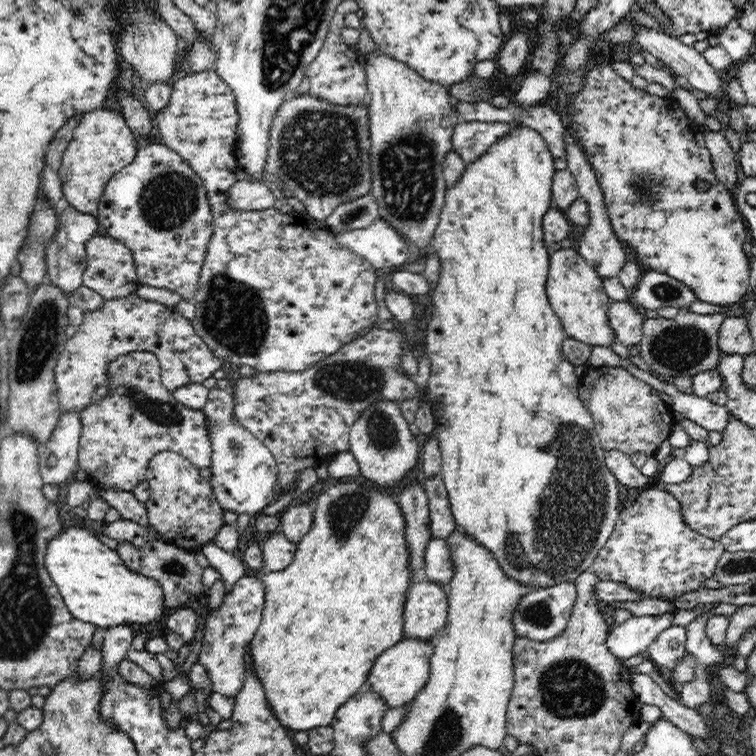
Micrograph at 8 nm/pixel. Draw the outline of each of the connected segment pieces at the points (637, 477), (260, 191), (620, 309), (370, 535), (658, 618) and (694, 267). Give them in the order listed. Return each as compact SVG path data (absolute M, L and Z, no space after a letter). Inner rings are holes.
M606 450L604 462L610 469L610 472L618 479L619 484L624 487L637 487L652 484L653 480L644 476L634 463L631 461L631 455L621 450Z
M255 179L238 180L229 190L228 203L240 211L273 208L276 198L272 187L271 184Z
M611 301L607 310L610 326L614 331L614 338L620 344L636 346L643 337L644 313L630 305L628 301Z
M333 481L330 486L326 486L323 493L316 499L313 506L312 528L297 544L293 561L284 570L265 572L260 576L265 588L265 603L260 627L252 638L252 659L254 659L256 674L260 677L260 683L266 691L268 704L274 711L276 718L279 718L282 726L295 732L331 725L340 706L350 701L352 696L356 696L366 687L368 674L370 674L370 669L372 669L376 658L404 639L405 602L407 590L413 584L411 579L411 554L406 541L406 521L403 510L399 503L394 500L394 497L388 492L383 492L382 489L360 482L337 483Z
M675 610L658 615L634 615L633 618L630 618L627 622L617 623L615 625L615 630L608 636L608 649L620 660L632 658L632 656L636 656L637 654L642 655L664 630L668 630L668 628L674 626L674 615Z
M603 63L587 72L585 78L586 86L579 92L579 95L573 100L573 128L575 128L575 136L582 139L582 147L584 153L592 165L592 169L596 172L600 189L602 189L602 197L610 218L610 225L614 229L616 236L623 240L624 243L632 246L633 250L638 254L638 258L642 260L648 270L654 270L662 274L666 274L675 280L680 280L685 286L694 291L696 300L707 302L721 307L732 308L734 305L744 302L745 295L749 292L750 274L751 274L751 256L744 253L744 242L746 242L746 226L740 221L740 214L735 206L733 191L729 191L722 185L714 175L712 169L711 155L705 144L702 127L694 122L686 111L677 103L669 94L660 98L648 93L648 91L636 88L634 83L622 79L610 67L610 64ZM704 181L707 188L699 188L695 183Z

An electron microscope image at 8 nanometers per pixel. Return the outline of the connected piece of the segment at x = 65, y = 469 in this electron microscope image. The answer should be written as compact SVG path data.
M64 412L61 414L52 436L42 446L39 454L39 471L43 482L56 485L64 490L75 475L78 467L77 456L79 452L80 418L76 412Z

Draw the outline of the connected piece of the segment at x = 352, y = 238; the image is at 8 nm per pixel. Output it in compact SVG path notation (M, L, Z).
M380 216L366 229L344 230L333 237L380 269L400 268L412 252L406 237Z

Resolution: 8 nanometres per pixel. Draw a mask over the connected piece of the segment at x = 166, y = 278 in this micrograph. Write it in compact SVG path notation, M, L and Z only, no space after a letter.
M156 140L150 142L146 147L140 148L136 154L136 160L129 166L126 166L120 173L117 173L110 181L107 182L104 192L101 194L100 203L97 204L99 224L106 228L112 239L120 242L120 244L128 247L132 253L132 263L136 270L137 281L140 285L154 286L154 288L167 288L172 292L177 292L184 300L192 300L198 290L198 282L200 279L201 269L204 262L206 250L208 250L208 240L212 234L212 210L207 198L207 192L204 183L196 172L176 153L162 145Z

